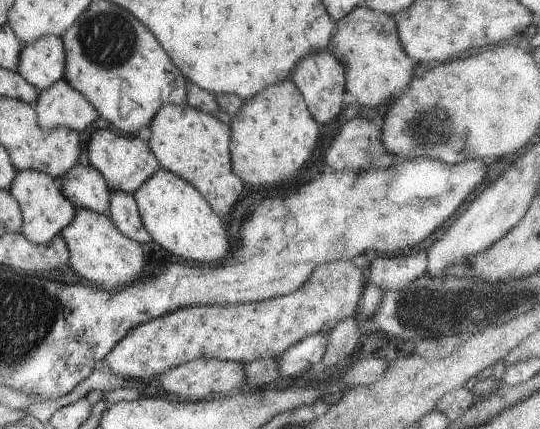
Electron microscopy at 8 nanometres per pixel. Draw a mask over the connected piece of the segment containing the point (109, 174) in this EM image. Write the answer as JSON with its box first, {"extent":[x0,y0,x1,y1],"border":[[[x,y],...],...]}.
{"extent":[85,129,161,194],"border":[[[98,129],[92,133],[90,138],[85,153],[89,159],[89,165],[100,175],[103,175],[111,192],[121,191],[133,194],[161,169],[157,157],[149,150],[148,143],[142,141],[137,135],[123,137],[123,135],[117,135],[109,129]]]}

